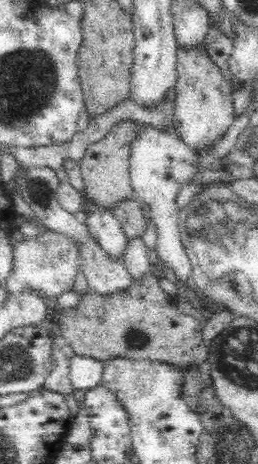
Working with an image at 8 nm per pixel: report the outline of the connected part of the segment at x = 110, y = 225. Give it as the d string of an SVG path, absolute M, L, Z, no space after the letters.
M93 206L83 220L88 225L88 231L94 241L114 261L123 263L123 255L128 247L128 237L122 231L121 224L115 220L112 211L97 210Z

